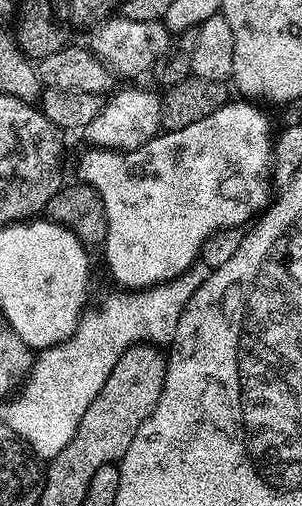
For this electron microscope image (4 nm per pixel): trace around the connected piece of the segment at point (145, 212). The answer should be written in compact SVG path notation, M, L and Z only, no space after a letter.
M249 99L230 100L215 115L207 115L207 119L199 119L199 123L190 123L187 127L170 129L160 135L152 137L148 143L138 149L133 149L130 153L122 153L115 149L104 147L89 147L89 150L81 157L77 169L81 172L80 180L91 186L103 199L105 208L105 218L107 219L107 231L103 242L105 249L105 261L109 264L109 273L129 291L142 291L151 289L154 285L163 285L166 281L174 281L177 277L184 275L191 266L198 264L201 256L203 243L214 235L222 231L233 231L236 225L241 225L244 221L252 222L270 204L271 192L269 193L269 173L271 177L271 166L275 161L275 129L269 126L269 117L260 109L260 104Z

